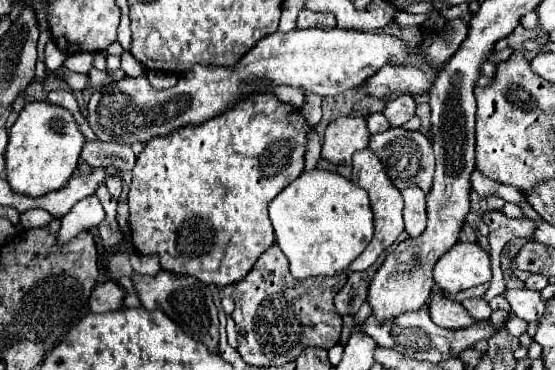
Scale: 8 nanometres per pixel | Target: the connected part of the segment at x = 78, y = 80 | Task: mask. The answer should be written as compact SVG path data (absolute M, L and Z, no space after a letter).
M63 68L63 70L65 70L65 82L69 84L71 90L85 90L85 88L89 88L87 74L75 74L75 72L69 72L67 68Z

